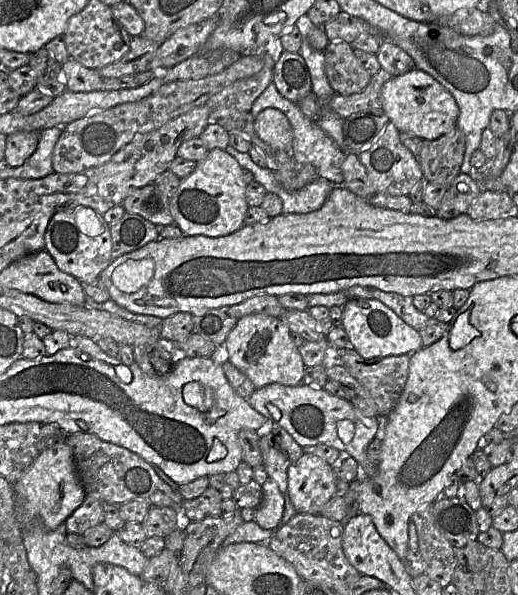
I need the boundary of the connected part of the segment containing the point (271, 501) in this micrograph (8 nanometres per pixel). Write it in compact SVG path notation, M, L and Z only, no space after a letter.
M269 478L262 486L262 502L256 509L254 521L263 529L277 529L284 513L284 496L276 482Z

